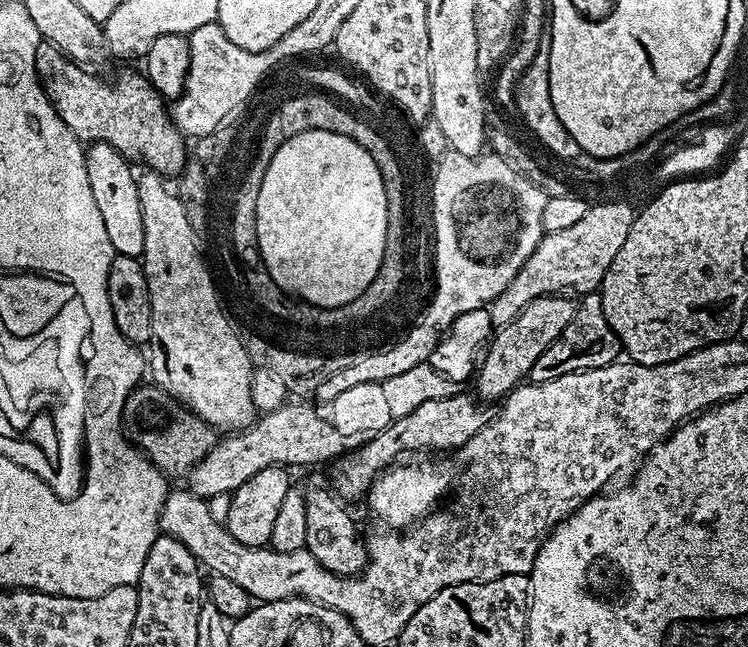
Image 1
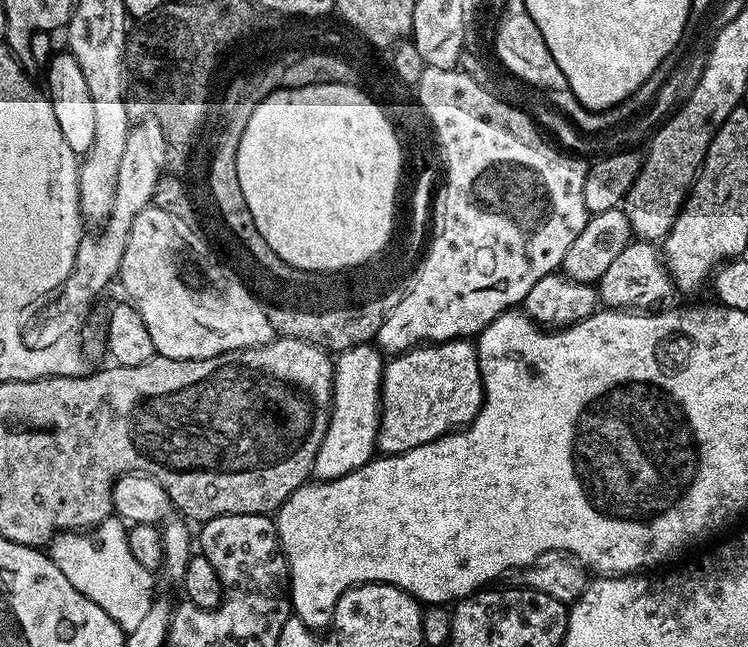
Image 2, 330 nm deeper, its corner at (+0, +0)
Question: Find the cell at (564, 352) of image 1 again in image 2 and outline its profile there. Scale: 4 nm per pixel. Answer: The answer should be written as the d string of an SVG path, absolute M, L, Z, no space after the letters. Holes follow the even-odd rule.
M639 238L633 239L626 250L614 258L614 263L598 281L599 303L608 310L668 310L677 303L676 296L678 289L664 265L661 249L655 243Z

